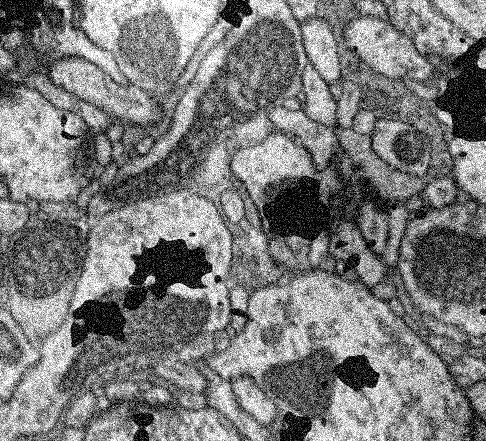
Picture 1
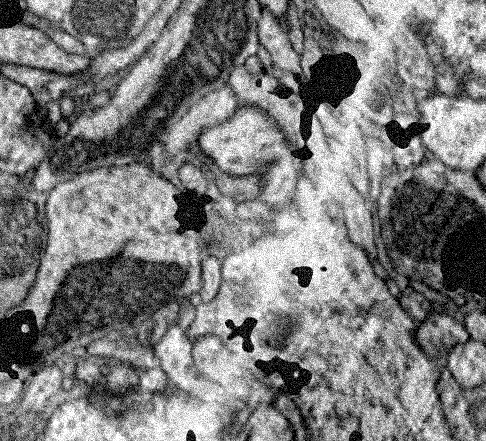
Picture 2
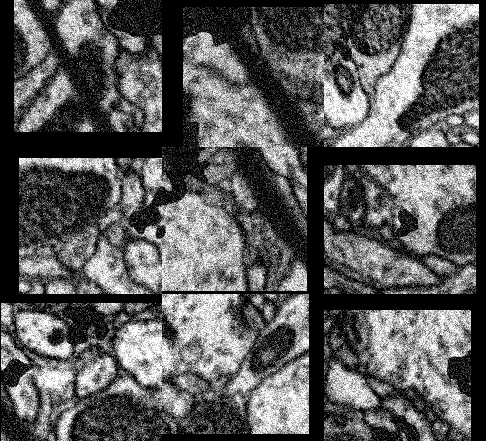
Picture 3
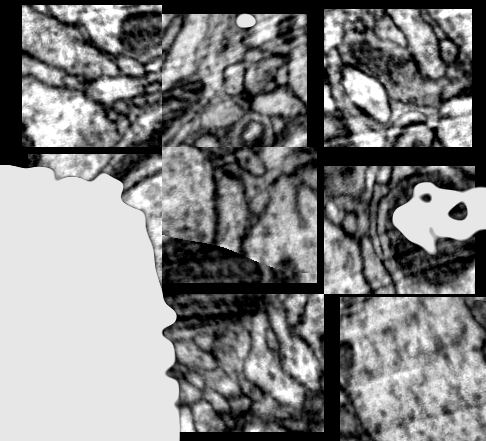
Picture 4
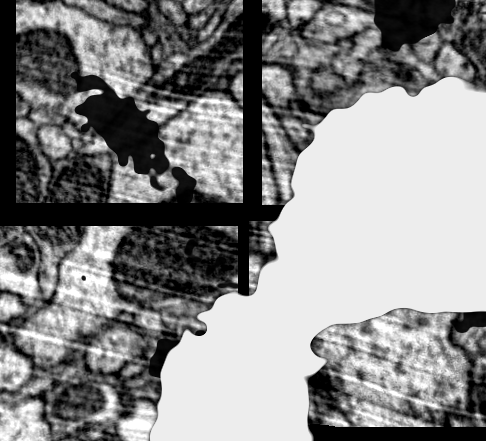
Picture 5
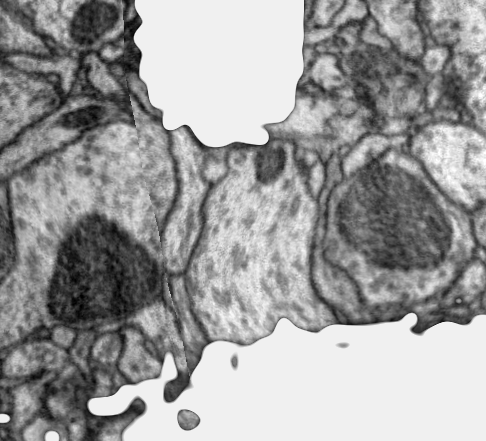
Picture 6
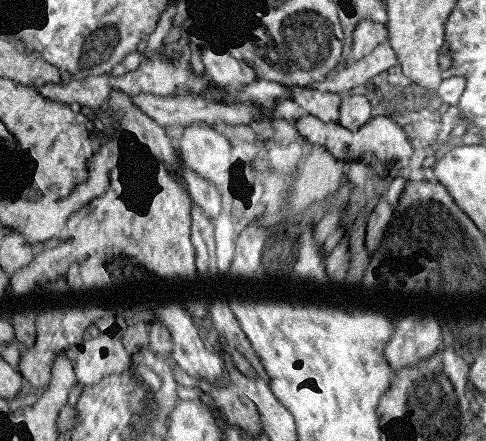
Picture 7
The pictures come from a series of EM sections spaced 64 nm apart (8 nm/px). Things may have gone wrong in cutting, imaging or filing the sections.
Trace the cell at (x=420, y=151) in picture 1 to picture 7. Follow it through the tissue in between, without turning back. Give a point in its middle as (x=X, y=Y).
(x=355, y=111)

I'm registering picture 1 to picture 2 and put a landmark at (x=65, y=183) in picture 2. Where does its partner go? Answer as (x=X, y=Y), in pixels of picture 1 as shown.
(x=110, y=214)

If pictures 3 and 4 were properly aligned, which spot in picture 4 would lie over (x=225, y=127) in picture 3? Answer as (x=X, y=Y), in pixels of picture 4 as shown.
(x=388, y=385)

